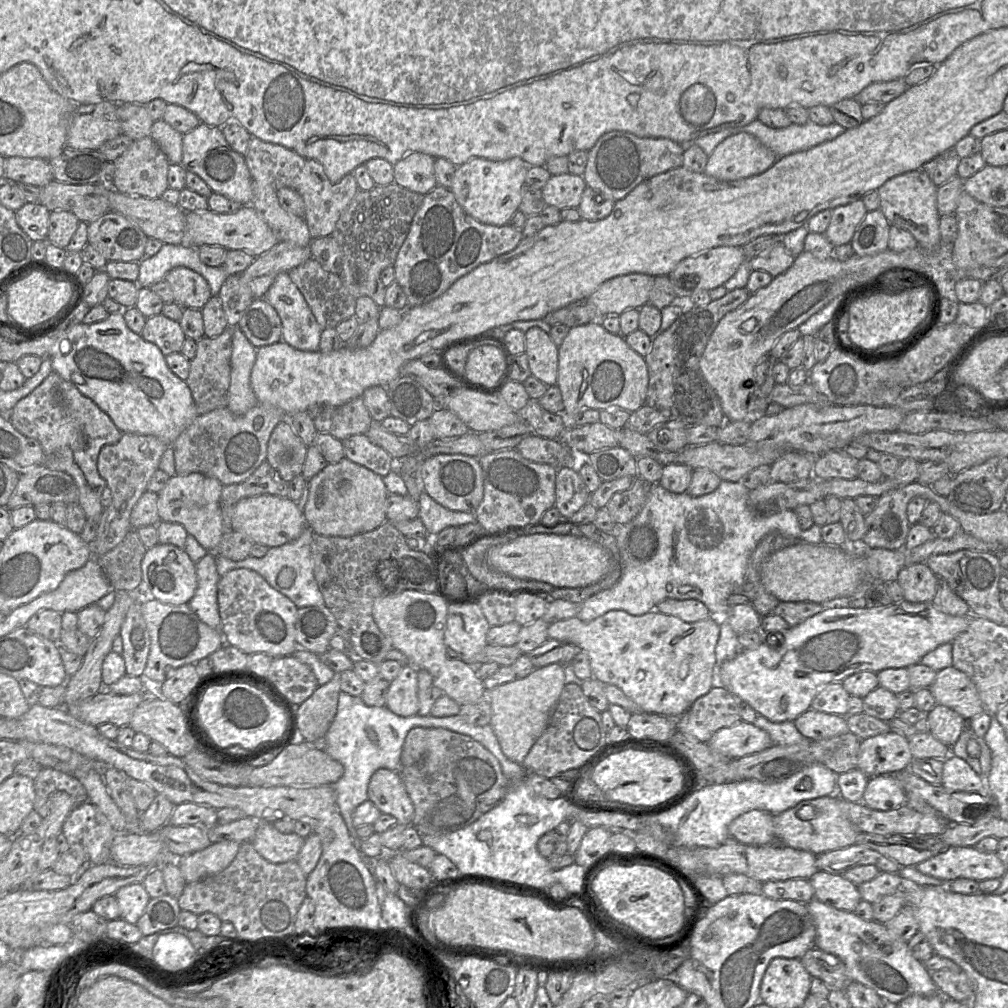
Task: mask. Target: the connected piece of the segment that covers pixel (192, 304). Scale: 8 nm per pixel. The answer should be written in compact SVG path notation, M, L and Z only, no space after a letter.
M175 267L166 274L164 280L171 287L175 303L183 308L202 309L212 297L206 279L190 268Z

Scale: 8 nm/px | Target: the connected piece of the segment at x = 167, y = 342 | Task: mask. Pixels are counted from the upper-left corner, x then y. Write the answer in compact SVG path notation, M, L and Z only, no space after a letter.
M163 314L147 318L140 335L146 341L155 344L164 356L180 352L187 338L180 323Z

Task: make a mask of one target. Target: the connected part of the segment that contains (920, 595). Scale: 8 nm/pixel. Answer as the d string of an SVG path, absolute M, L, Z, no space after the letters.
M912 563L898 573L897 581L904 594L904 600L912 603L932 602L937 591L939 577L926 563Z

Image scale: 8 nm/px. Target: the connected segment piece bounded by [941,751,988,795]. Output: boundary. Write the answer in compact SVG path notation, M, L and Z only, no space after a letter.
M952 751L943 760L941 785L948 791L988 795L985 779L977 774L966 761L954 756Z

